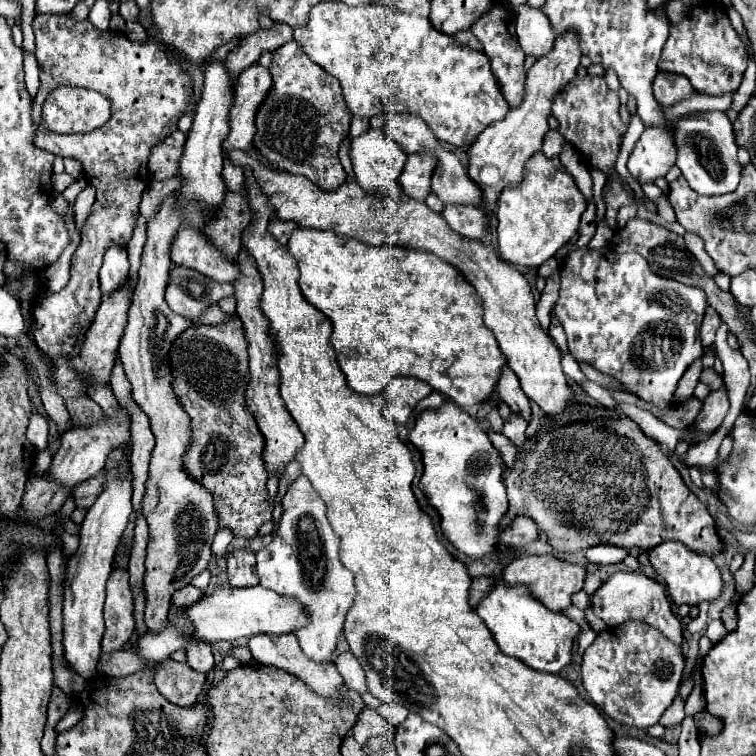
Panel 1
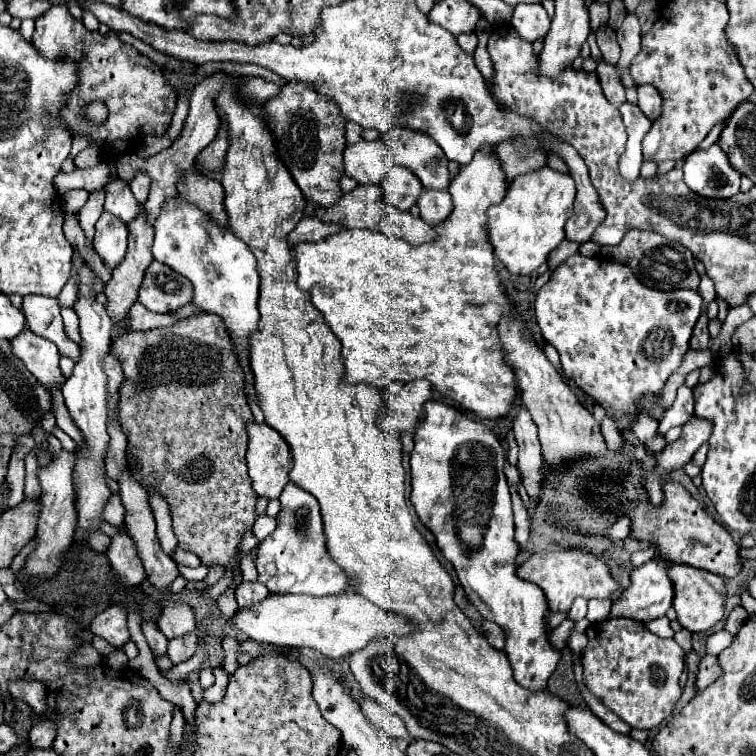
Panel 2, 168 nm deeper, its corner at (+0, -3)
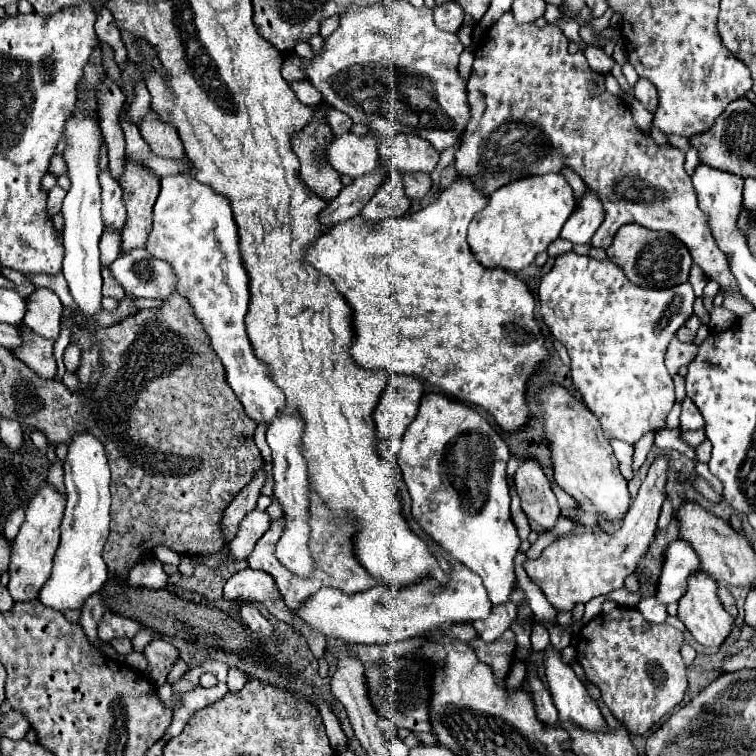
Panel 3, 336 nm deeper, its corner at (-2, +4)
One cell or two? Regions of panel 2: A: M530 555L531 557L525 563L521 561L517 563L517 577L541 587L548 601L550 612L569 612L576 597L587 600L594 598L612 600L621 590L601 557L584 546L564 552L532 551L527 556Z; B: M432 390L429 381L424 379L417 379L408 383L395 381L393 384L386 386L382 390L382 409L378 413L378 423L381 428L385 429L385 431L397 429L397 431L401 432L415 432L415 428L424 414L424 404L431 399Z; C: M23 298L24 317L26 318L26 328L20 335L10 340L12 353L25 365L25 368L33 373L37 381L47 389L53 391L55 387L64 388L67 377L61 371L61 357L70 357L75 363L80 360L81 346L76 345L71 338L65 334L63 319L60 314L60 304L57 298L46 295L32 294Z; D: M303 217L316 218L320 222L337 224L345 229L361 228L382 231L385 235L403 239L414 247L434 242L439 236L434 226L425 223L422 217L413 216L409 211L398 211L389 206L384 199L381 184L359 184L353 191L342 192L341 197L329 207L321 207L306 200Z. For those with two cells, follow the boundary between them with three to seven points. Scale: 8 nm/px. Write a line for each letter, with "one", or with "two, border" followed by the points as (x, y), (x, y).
A: one
B: one
C: two, border (27, 326), (35, 334), (50, 340), (58, 348), (61, 356)
D: one

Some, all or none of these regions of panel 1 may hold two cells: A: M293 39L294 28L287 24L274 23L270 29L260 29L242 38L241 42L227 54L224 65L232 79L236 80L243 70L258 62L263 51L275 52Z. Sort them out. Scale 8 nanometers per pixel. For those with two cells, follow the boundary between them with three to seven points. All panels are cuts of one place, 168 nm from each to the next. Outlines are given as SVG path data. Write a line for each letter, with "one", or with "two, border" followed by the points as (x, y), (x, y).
A: one

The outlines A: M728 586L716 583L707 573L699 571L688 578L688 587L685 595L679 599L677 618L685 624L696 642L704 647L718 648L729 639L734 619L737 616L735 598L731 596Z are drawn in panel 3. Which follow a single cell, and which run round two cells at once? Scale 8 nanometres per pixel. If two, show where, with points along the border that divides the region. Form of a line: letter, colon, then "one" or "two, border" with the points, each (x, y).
A: two, border (718, 584), (717, 597), (722, 606), (734, 618)

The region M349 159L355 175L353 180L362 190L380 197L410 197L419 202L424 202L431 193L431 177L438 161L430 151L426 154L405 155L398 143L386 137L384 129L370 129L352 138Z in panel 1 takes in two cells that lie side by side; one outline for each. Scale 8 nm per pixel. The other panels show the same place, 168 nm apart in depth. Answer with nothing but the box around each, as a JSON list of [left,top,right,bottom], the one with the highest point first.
[[349,129,407,198],[399,151,438,202]]

